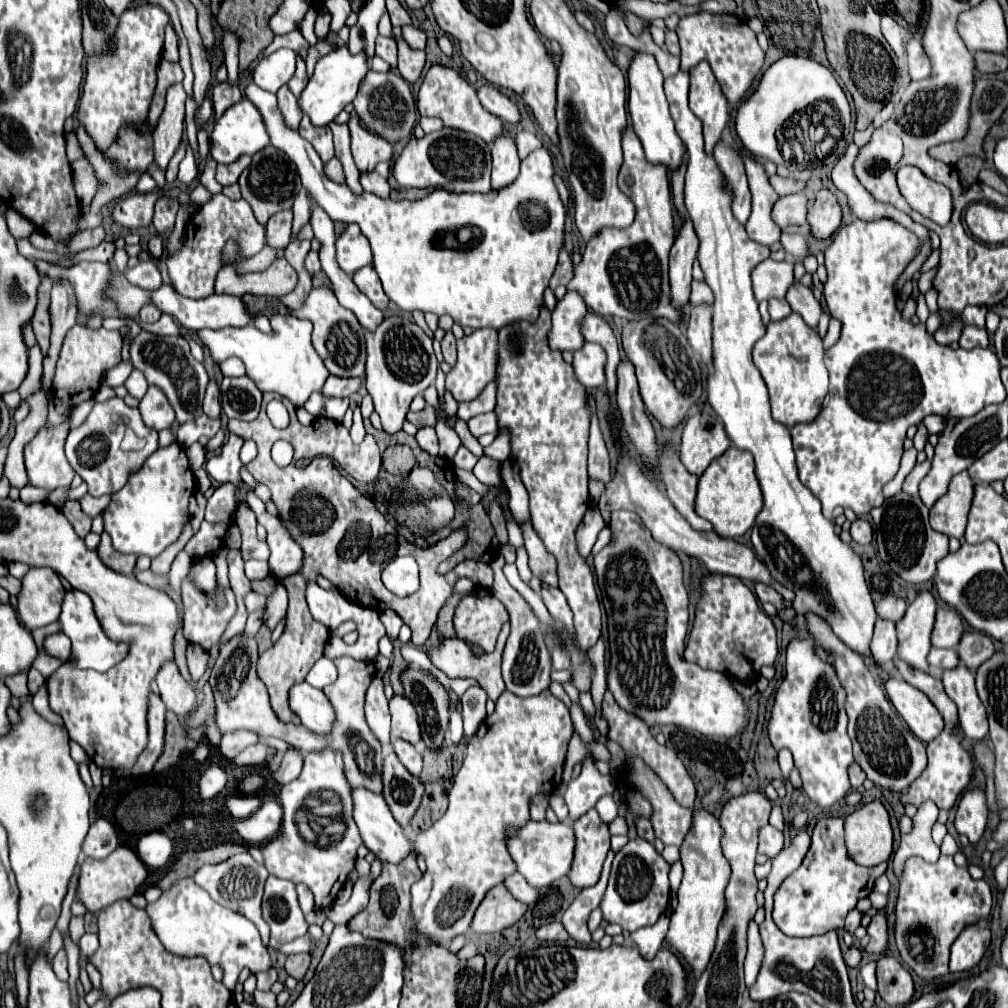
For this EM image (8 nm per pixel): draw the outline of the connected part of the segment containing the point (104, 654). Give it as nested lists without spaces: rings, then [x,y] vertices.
[[[71,588],[71,590],[65,592],[59,624],[61,624],[63,634],[67,634],[71,638],[71,644],[73,644],[71,656],[77,660],[79,668],[109,670],[111,666],[115,666],[117,662],[121,662],[127,656],[127,646],[125,644],[115,644],[115,642],[111,642],[105,636],[105,632],[103,632],[103,628],[101,628],[101,624],[99,624],[99,620],[95,616],[95,612],[93,612],[93,602],[81,590]]]

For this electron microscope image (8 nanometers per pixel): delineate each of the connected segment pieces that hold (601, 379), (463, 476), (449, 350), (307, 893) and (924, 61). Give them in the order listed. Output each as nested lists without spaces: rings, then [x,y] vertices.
[[[585,344],[573,352],[573,368],[579,382],[587,388],[599,388],[605,384],[607,354],[599,344]]]
[[[463,469],[455,470],[456,479],[468,486],[471,486],[473,490],[477,490],[479,494],[483,494],[487,488],[485,488],[485,484],[481,484],[481,482],[475,477],[473,472],[469,472]]]
[[[449,330],[449,332],[445,332],[445,338],[441,340],[441,348],[443,348],[445,362],[449,362],[449,364],[453,366],[453,364],[455,364],[457,354],[455,354],[455,336],[453,336],[453,332],[451,332],[451,330]]]
[[[298,884],[296,886],[298,895],[298,902],[302,912],[306,915],[314,910],[314,896],[310,889],[305,884]]]
[[[911,38],[907,42],[907,58],[909,58],[909,74],[913,80],[923,80],[931,74],[931,60],[919,38]]]

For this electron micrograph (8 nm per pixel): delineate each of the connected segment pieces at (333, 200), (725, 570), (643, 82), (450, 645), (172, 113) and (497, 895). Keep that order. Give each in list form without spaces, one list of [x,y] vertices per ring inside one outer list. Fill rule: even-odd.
[[[255,84],[245,88],[245,96],[263,114],[265,126],[271,136],[271,144],[281,148],[299,168],[303,188],[323,206],[323,210],[333,220],[357,222],[361,232],[371,242],[375,270],[385,286],[385,294],[401,310],[413,312],[433,312],[437,316],[449,314],[461,328],[495,328],[501,330],[513,322],[535,322],[543,308],[543,292],[549,286],[551,274],[557,266],[559,250],[565,242],[565,206],[559,198],[557,186],[553,182],[555,168],[551,156],[545,148],[533,150],[525,160],[521,160],[521,172],[517,180],[503,190],[481,192],[447,192],[433,190],[421,200],[383,200],[375,194],[363,192],[355,196],[349,186],[339,186],[323,174],[321,158],[313,146],[303,140],[295,130],[283,124],[277,108],[275,94],[261,90]]]
[[[625,454],[619,458],[617,464],[617,472],[613,476],[613,480],[607,484],[601,500],[599,500],[599,510],[606,523],[610,520],[610,515],[614,510],[633,510],[641,516],[643,524],[651,530],[653,538],[657,542],[663,542],[665,546],[669,546],[671,550],[681,550],[687,556],[695,556],[699,558],[705,568],[709,572],[717,572],[717,574],[727,574],[727,576],[737,576],[741,580],[753,580],[753,582],[763,582],[765,586],[771,586],[773,590],[777,590],[785,600],[793,600],[795,594],[793,590],[785,588],[783,584],[775,582],[775,578],[771,578],[771,572],[767,570],[767,566],[755,556],[755,552],[745,546],[739,544],[737,540],[731,538],[723,538],[715,532],[697,532],[691,530],[691,526],[685,522],[685,518],[675,510],[675,506],[671,506],[671,500],[657,490],[655,484],[651,484],[645,474],[639,470],[639,466],[629,460]]]
[[[635,52],[629,66],[629,114],[631,124],[645,148],[645,156],[653,164],[667,164],[669,172],[673,172],[681,164],[683,142],[675,132],[673,118],[669,114],[667,98],[663,92],[663,76],[659,72],[657,60],[649,52]]]
[[[507,622],[503,625],[503,632],[499,634],[499,640],[497,640],[497,646],[495,646],[495,652],[491,654],[473,654],[465,642],[459,642],[457,638],[447,638],[443,644],[439,644],[437,648],[431,648],[429,650],[429,658],[431,662],[441,670],[445,672],[449,678],[475,678],[479,682],[479,686],[487,692],[487,696],[495,702],[499,698],[499,694],[505,690],[505,684],[503,684],[503,678],[501,678],[501,652],[503,652],[503,646],[505,646],[505,640],[510,634],[510,623]]]
[[[173,84],[167,90],[167,104],[159,118],[159,124],[153,132],[155,140],[155,162],[159,168],[167,168],[167,162],[173,158],[175,150],[183,138],[183,120],[185,120],[185,102],[187,94],[183,84]]]
[[[503,884],[491,888],[483,902],[479,904],[471,930],[481,932],[503,932],[517,924],[527,912],[527,904],[513,898],[511,892],[505,890]]]

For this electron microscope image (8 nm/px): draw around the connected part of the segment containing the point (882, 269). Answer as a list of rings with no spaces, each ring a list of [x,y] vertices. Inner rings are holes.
[[[857,218],[851,224],[841,226],[833,238],[833,244],[825,250],[827,282],[823,298],[829,314],[841,322],[841,338],[825,354],[825,364],[831,378],[827,406],[823,406],[821,414],[813,422],[791,428],[801,482],[813,492],[815,498],[819,498],[825,518],[831,518],[837,506],[851,508],[857,516],[863,516],[885,500],[883,486],[899,470],[909,426],[917,426],[929,414],[969,418],[983,408],[1005,400],[1005,388],[999,376],[1001,366],[993,350],[953,350],[951,346],[937,344],[925,324],[903,320],[901,310],[897,308],[895,284],[917,254],[919,238],[905,226],[887,218]]]

